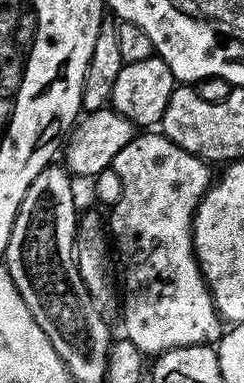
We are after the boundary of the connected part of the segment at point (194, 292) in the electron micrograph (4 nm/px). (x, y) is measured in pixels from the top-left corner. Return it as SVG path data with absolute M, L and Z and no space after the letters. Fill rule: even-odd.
M158 131L139 132L116 155L113 169L122 184L120 199L109 210L108 233L122 269L122 325L128 340L143 355L159 355L189 345L210 345L224 332L224 322L210 294L194 254L194 213L212 184L211 166L196 155L176 147Z

